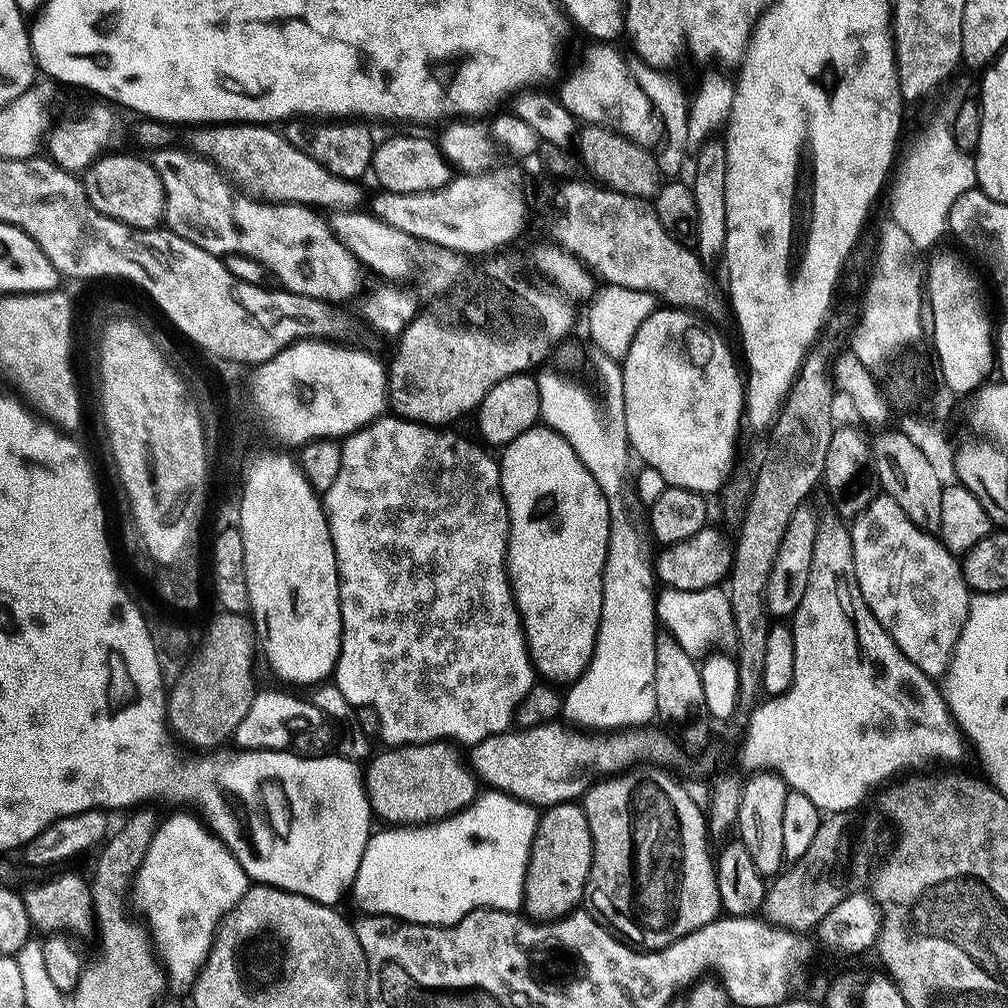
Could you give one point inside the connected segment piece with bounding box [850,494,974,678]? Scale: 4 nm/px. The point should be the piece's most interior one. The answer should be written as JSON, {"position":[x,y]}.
{"position":[916,588]}

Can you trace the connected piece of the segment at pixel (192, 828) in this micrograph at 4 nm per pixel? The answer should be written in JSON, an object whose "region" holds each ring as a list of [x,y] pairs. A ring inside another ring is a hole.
{"region":[[[191,814],[192,816],[172,816],[168,821],[161,823],[157,827],[154,834],[154,842],[150,842],[150,850],[146,854],[146,858],[142,862],[140,872],[136,875],[134,881],[134,908],[137,913],[148,919],[146,921],[146,928],[151,935],[153,945],[156,950],[156,955],[168,977],[168,983],[171,991],[184,992],[184,994],[191,993],[192,987],[196,984],[196,979],[200,976],[200,971],[203,970],[204,965],[208,962],[208,956],[212,953],[212,943],[216,941],[216,933],[220,931],[220,925],[223,924],[224,919],[227,918],[228,913],[234,911],[242,902],[242,898],[246,898],[250,881],[246,870],[242,870],[242,866],[238,862],[238,858],[234,858],[234,854],[229,850],[225,844],[218,837],[212,833],[212,829],[204,823],[199,815]]]}

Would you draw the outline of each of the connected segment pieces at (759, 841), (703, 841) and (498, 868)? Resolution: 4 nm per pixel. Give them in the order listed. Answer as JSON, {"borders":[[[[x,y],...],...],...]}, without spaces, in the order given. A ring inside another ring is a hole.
{"borders":[[[[757,772],[743,781],[741,808],[738,810],[736,828],[740,836],[739,843],[746,846],[758,874],[765,878],[776,878],[785,871],[786,854],[786,798],[790,789],[785,780],[775,772]]],[[[636,766],[627,772],[613,774],[599,782],[593,783],[582,800],[582,807],[586,818],[590,822],[590,834],[594,842],[594,862],[592,873],[588,879],[588,891],[586,893],[586,904],[590,909],[590,915],[600,921],[612,936],[624,944],[637,950],[646,952],[658,952],[661,948],[668,948],[682,937],[688,937],[692,933],[705,928],[707,924],[713,924],[715,920],[721,919],[722,905],[720,903],[720,882],[718,872],[714,865],[714,852],[708,849],[710,842],[709,817],[701,805],[696,804],[692,794],[688,793],[683,783],[676,781],[674,777],[667,776],[665,769],[660,766],[642,768]]],[[[488,790],[477,799],[476,803],[459,816],[453,816],[450,820],[442,820],[437,824],[425,825],[423,828],[397,829],[388,840],[389,850],[376,850],[370,848],[363,856],[362,866],[359,867],[359,876],[353,884],[352,896],[355,897],[357,906],[363,915],[394,917],[403,923],[434,925],[436,927],[448,927],[456,925],[462,918],[466,918],[471,912],[481,910],[495,910],[498,912],[519,913],[524,908],[524,888],[528,885],[528,863],[532,857],[532,847],[536,841],[536,831],[540,825],[541,813],[533,805],[526,804],[522,800],[515,800],[507,796],[505,792]]]]}

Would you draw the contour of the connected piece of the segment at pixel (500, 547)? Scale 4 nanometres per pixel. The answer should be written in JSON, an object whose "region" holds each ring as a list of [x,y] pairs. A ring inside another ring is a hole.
{"region":[[[392,414],[385,415],[343,441],[342,474],[338,474],[338,482],[334,482],[334,486],[330,486],[330,490],[323,493],[322,496],[322,507],[328,517],[328,529],[332,535],[334,550],[336,551],[336,561],[338,562],[340,609],[342,610],[342,630],[344,631],[342,634],[340,661],[334,673],[334,683],[355,709],[374,709],[380,719],[379,739],[381,741],[385,740],[385,745],[388,748],[402,748],[409,744],[438,744],[441,742],[451,742],[456,746],[465,746],[464,744],[475,746],[486,742],[491,736],[503,736],[505,732],[515,725],[518,706],[522,706],[526,694],[530,694],[530,690],[535,688],[538,683],[538,673],[532,664],[532,656],[528,653],[528,639],[524,633],[524,623],[520,620],[516,596],[512,593],[512,579],[508,577],[508,532],[511,531],[512,527],[508,521],[508,507],[504,501],[504,491],[500,485],[499,463],[495,459],[492,461],[490,457],[483,456],[480,452],[475,452],[472,448],[459,448],[450,437],[444,435],[448,434],[441,434],[439,431],[431,428],[411,424],[409,420],[399,419]],[[388,696],[392,696],[392,712],[388,712]]]}

